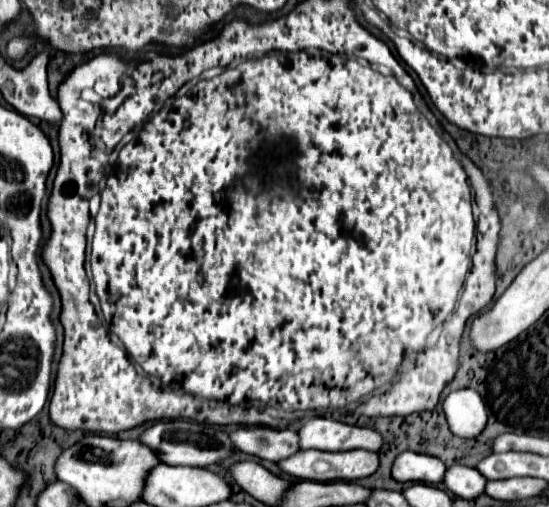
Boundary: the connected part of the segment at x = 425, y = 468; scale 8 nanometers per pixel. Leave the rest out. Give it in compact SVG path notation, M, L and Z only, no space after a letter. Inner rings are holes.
M404 450L392 462L392 478L398 482L440 484L444 468L444 462L436 460L434 456Z

